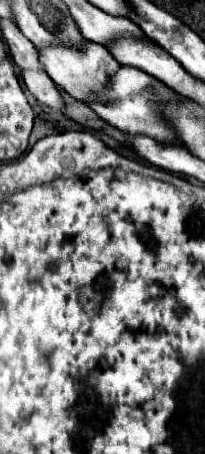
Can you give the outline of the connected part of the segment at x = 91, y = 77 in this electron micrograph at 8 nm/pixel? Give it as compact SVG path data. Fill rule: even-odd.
M89 43L85 49L77 51L77 49L67 49L67 47L47 47L47 49L39 49L39 59L45 65L47 75L55 81L55 85L59 85L61 89L65 89L71 97L79 99L79 101L93 101L97 91L105 89L109 85L109 77L121 67L117 63L117 59L107 51L107 47L99 45L99 43Z

